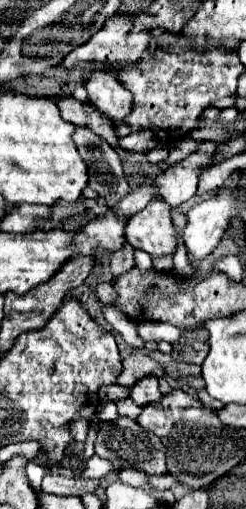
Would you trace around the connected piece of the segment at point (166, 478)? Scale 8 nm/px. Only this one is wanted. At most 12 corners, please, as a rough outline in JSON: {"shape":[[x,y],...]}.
{"shape":[[177,475],[149,477],[157,489],[173,489]]}

